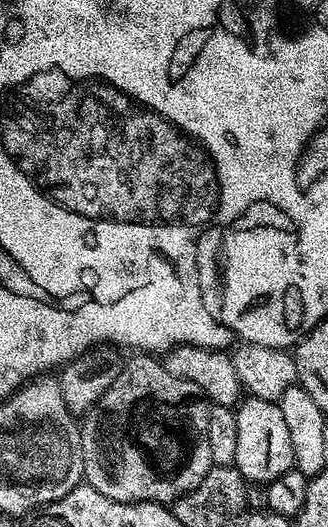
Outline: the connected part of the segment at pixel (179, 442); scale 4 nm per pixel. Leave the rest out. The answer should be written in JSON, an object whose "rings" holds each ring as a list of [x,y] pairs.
{"rings":[[[135,353],[132,356],[132,359],[128,358],[124,362],[117,381],[113,381],[113,385],[109,385],[109,389],[103,394],[101,401],[96,403],[82,420],[83,478],[86,486],[97,489],[97,493],[109,497],[115,503],[161,503],[170,505],[185,493],[197,489],[197,485],[201,485],[201,481],[205,481],[205,473],[211,471],[213,464],[209,457],[209,413],[212,404],[203,396],[202,389],[193,385],[193,381],[173,377],[173,373],[169,373],[169,369],[165,369],[162,362],[154,354]]]}

